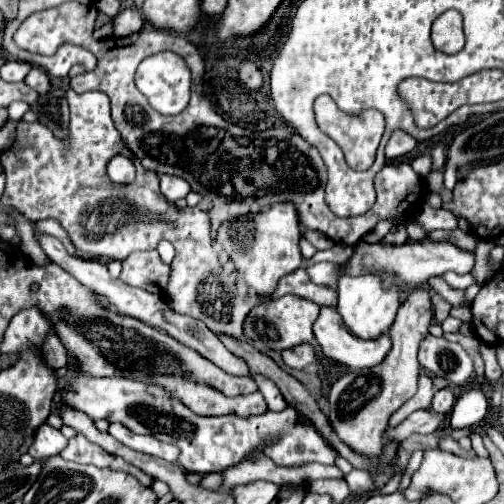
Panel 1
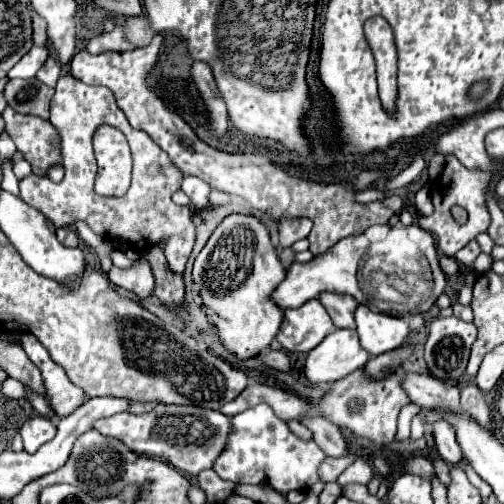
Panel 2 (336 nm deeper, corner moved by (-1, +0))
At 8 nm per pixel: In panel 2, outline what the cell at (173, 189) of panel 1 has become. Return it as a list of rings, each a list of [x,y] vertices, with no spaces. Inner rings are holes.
[[[184,177],[182,181],[182,191],[190,197],[190,203],[194,209],[206,209],[210,207],[208,195],[210,195],[210,185],[198,177]]]

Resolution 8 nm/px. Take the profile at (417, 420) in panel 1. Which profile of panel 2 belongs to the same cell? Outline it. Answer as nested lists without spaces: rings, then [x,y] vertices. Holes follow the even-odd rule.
[[[346,455],[344,459],[324,459],[322,463],[320,463],[320,467],[318,467],[318,475],[320,475],[320,481],[322,483],[332,483],[332,481],[336,481],[338,479],[338,475],[350,465],[350,463],[354,463],[354,455]]]

